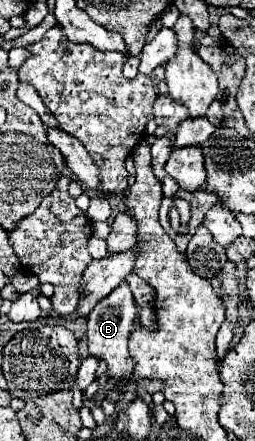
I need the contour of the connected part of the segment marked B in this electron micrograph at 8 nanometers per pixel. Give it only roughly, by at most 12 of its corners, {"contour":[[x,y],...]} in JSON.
{"contour":[[127,281],[87,317],[89,353],[125,389],[139,307]]}

